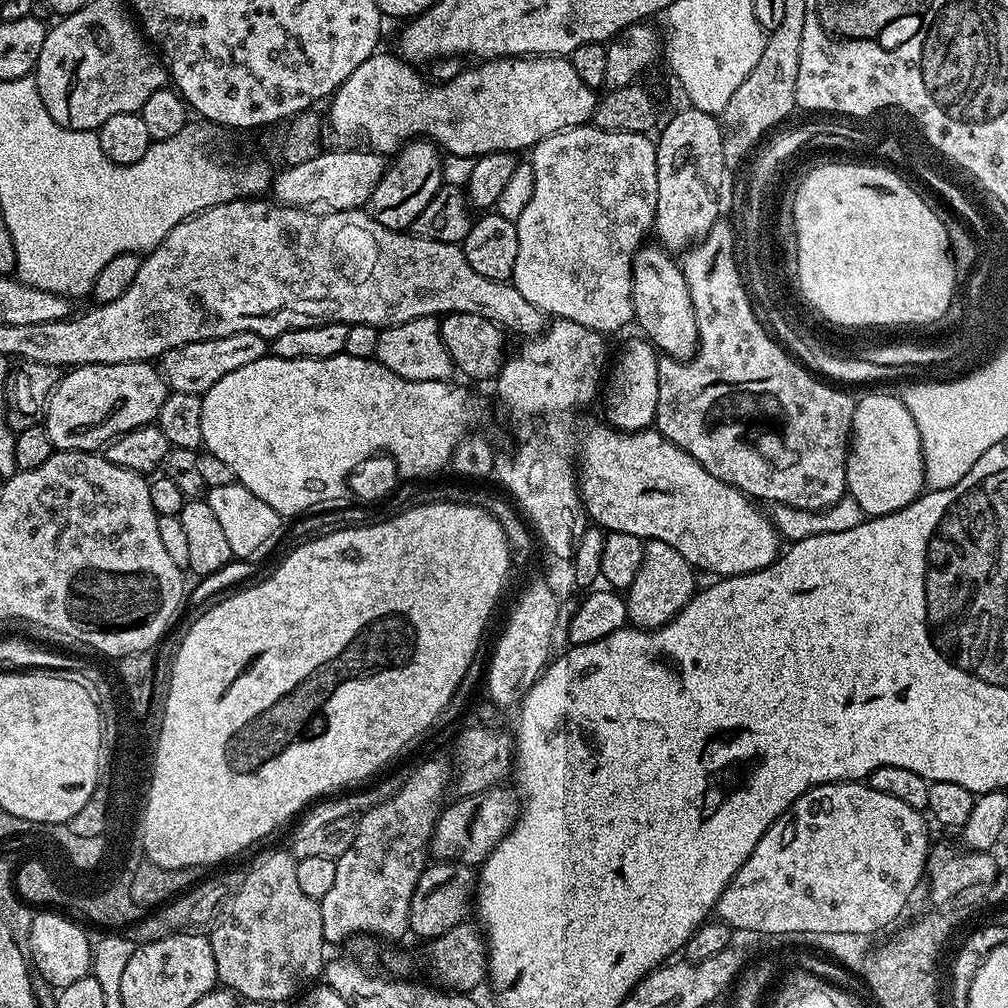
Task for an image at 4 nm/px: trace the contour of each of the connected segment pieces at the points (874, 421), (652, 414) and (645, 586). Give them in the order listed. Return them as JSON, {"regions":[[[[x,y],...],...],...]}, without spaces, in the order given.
{"regions":[[[[868,392],[856,400],[846,462],[847,495],[858,502],[865,517],[902,510],[925,491],[924,455],[916,420],[899,395]]],[[[644,338],[630,341],[617,356],[616,362],[609,369],[607,378],[602,390],[602,400],[604,396],[605,421],[609,427],[616,428],[621,432],[639,432],[649,429],[656,419],[658,406],[658,360],[659,355],[651,343]]],[[[649,540],[644,545],[642,554],[642,566],[638,566],[638,575],[634,577],[634,582],[626,589],[626,599],[628,602],[628,619],[637,628],[661,628],[663,624],[669,624],[673,618],[690,602],[698,591],[696,585],[697,573],[690,562],[674,550],[674,546],[666,546],[666,542]]]]}

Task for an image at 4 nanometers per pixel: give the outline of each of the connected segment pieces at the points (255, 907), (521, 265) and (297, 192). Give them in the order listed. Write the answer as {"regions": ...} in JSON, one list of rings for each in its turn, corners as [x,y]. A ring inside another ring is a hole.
{"regions":[[[[288,850],[266,853],[245,874],[240,889],[237,892],[235,889],[227,905],[228,917],[224,921],[221,919],[211,929],[210,939],[214,950],[217,981],[245,1001],[262,1002],[266,1006],[280,1004],[283,1000],[291,1001],[299,997],[323,973],[326,963],[326,955],[324,956],[326,941],[322,934],[320,901],[309,898],[298,887],[296,861],[296,857]]],[[[595,126],[567,128],[561,132],[542,138],[530,150],[530,163],[534,170],[534,194],[530,194],[530,202],[526,202],[526,210],[514,221],[518,230],[518,258],[514,258],[514,270],[511,283],[530,302],[530,306],[538,306],[545,317],[558,320],[578,322],[578,326],[586,326],[591,332],[609,334],[633,323],[632,315],[632,260],[642,245],[649,239],[656,222],[656,203],[658,202],[658,162],[656,146],[651,135],[642,132],[611,132]]],[[[323,150],[310,162],[285,167],[277,171],[270,185],[270,192],[279,203],[289,208],[326,212],[349,212],[367,205],[374,186],[382,178],[386,160],[379,152],[352,150],[356,152],[330,152]]]]}

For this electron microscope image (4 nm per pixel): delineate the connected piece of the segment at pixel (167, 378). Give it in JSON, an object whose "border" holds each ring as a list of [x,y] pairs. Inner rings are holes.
{"border":[[[253,332],[242,334],[230,334],[226,338],[214,338],[213,340],[199,340],[190,342],[186,346],[178,346],[170,350],[159,361],[158,367],[164,374],[164,381],[168,383],[172,392],[185,392],[186,394],[200,396],[208,392],[218,378],[226,378],[241,366],[247,366],[249,362],[258,362],[258,358],[269,355],[270,344],[265,337]]]}

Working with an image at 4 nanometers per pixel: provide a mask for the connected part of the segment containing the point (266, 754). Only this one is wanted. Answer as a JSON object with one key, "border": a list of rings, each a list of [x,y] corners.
{"border":[[[419,504],[387,519],[381,524],[368,524],[365,528],[340,528],[337,532],[328,532],[317,540],[308,540],[298,545],[261,584],[249,583],[217,599],[208,606],[213,608],[206,609],[189,626],[172,660],[168,697],[164,700],[164,714],[159,717],[160,736],[157,739],[154,786],[149,787],[150,802],[147,803],[146,811],[149,815],[146,850],[149,864],[170,870],[204,870],[207,864],[220,864],[238,855],[243,848],[270,835],[292,815],[295,817],[303,813],[313,802],[329,794],[339,793],[340,787],[351,789],[348,788],[351,784],[386,767],[415,736],[431,729],[439,712],[450,702],[475,651],[482,645],[484,627],[500,600],[500,591],[504,588],[508,570],[513,567],[507,536],[486,509],[470,504]]]}

